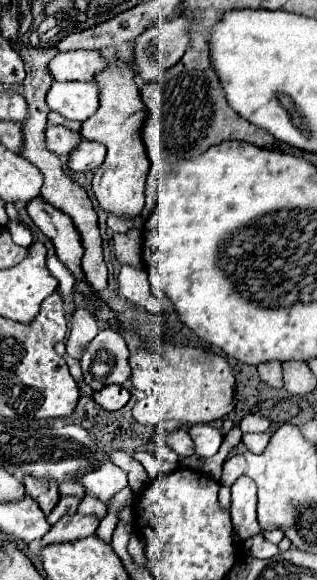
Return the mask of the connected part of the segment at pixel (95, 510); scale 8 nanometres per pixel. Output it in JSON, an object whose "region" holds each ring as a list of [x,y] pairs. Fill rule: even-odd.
{"region":[[[85,496],[83,502],[78,506],[78,512],[83,514],[83,516],[97,516],[99,520],[103,520],[105,514],[107,514],[107,508],[105,508],[105,504],[99,502],[97,498]]]}

